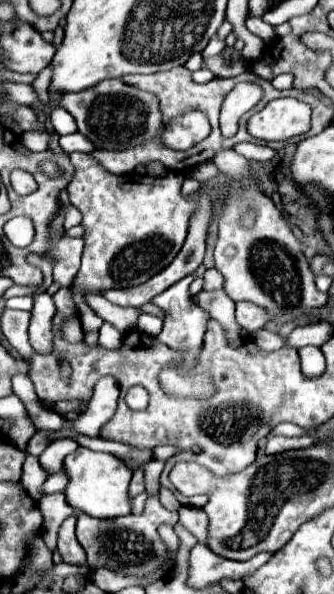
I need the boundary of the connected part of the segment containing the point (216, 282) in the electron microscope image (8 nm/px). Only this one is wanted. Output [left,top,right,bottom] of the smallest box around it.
[205,268,223,292]

